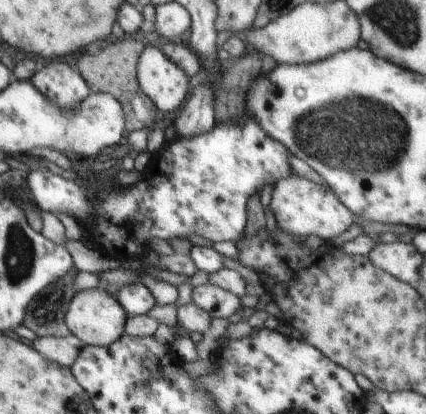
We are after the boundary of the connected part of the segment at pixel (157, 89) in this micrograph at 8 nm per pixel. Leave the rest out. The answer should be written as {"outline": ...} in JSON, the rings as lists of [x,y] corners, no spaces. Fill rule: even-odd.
{"outline":[[[153,45],[145,46],[136,65],[137,81],[155,105],[157,105],[160,116],[175,113],[187,100],[189,96],[189,79],[181,67],[177,67],[162,50]]]}

